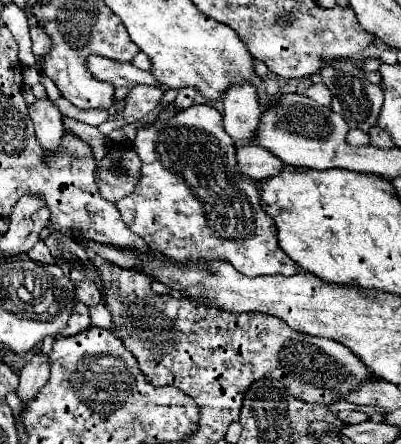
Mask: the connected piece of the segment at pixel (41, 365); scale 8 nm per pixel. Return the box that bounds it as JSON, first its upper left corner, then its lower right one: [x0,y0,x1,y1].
[16,353,50,403]

